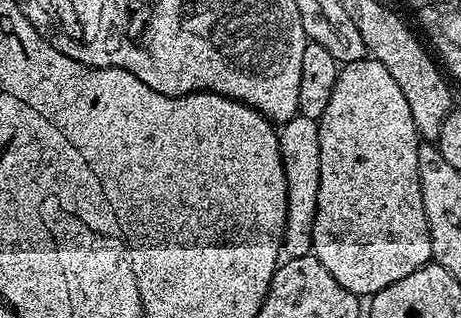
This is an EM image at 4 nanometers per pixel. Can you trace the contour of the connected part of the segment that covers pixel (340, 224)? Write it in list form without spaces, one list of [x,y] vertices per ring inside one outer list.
[[[366,59],[338,68],[331,100],[317,122],[317,130],[319,195],[311,253],[347,291],[368,298],[433,261],[419,183],[419,134],[415,119],[411,119],[411,107],[407,107],[407,99],[399,91],[399,83],[395,83],[391,71],[383,63]]]

